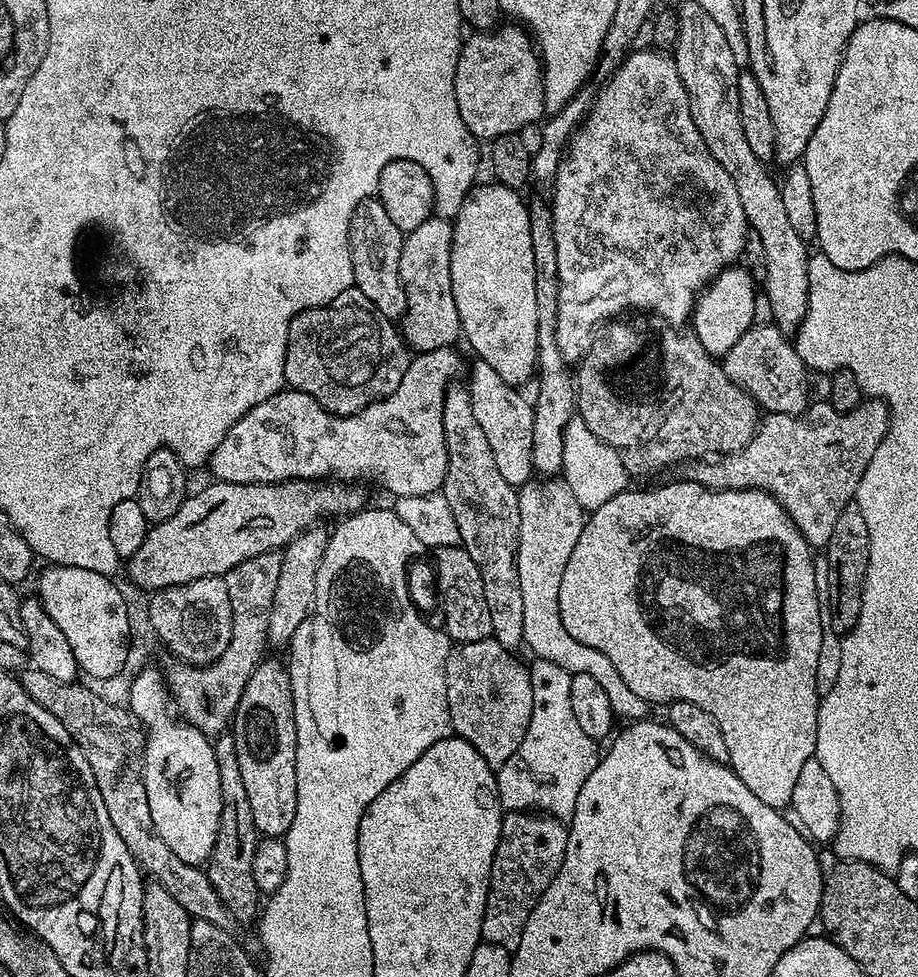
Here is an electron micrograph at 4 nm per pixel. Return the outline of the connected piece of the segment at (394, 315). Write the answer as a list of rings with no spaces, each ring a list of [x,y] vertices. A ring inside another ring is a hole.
[[[379,198],[364,200],[355,208],[348,227],[350,242],[350,258],[354,270],[354,286],[387,318],[396,322],[406,310],[406,290],[402,286],[402,278],[398,270],[398,262],[402,258],[402,246],[405,233],[394,226],[394,222],[386,214]]]

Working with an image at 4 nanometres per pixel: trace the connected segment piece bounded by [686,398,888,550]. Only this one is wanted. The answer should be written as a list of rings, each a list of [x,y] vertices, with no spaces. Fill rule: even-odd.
[[[865,399],[852,412],[839,412],[827,402],[812,402],[799,416],[767,413],[752,441],[742,450],[689,463],[686,476],[707,488],[760,488],[768,492],[784,505],[812,549],[824,550],[842,510],[855,501],[858,482],[862,482],[862,474],[866,474],[866,466],[870,466],[870,458],[874,458],[874,450],[878,450],[887,429],[885,400]]]

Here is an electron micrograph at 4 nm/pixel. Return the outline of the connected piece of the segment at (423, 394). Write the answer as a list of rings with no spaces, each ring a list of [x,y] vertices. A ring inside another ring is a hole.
[[[455,347],[439,348],[438,350],[413,355],[409,359],[406,374],[402,374],[402,382],[398,382],[398,390],[394,390],[394,394],[390,394],[386,398],[366,406],[362,411],[349,416],[335,416],[334,413],[326,411],[317,400],[310,398],[310,394],[305,392],[281,390],[278,394],[266,398],[266,402],[258,402],[258,406],[254,406],[249,412],[242,414],[242,418],[238,418],[238,422],[234,422],[234,426],[230,426],[226,438],[222,438],[220,445],[211,454],[210,469],[212,468],[213,474],[216,475],[213,477],[225,484],[277,484],[283,480],[327,480],[329,478],[345,482],[373,480],[374,483],[381,484],[386,491],[392,492],[393,497],[421,496],[422,494],[441,491],[446,478],[446,466],[448,465],[446,434],[442,426],[442,410],[444,409],[444,396],[448,393],[450,385],[455,381],[452,379],[460,372],[460,356],[456,351]]]

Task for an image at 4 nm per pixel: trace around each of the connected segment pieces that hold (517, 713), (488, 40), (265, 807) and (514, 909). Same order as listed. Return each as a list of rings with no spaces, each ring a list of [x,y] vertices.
[[[492,637],[456,644],[446,660],[447,709],[453,733],[475,746],[493,770],[517,752],[533,713],[528,668]]]
[[[515,23],[506,24],[491,30],[473,31],[472,37],[469,40],[467,37],[458,48],[454,70],[454,98],[458,98],[456,112],[462,114],[462,122],[466,122],[465,129],[470,130],[477,141],[490,142],[502,134],[523,133],[523,128],[530,127],[536,119],[539,121],[545,115],[544,69],[540,63],[539,51],[533,37],[523,27]]]
[[[271,658],[260,661],[260,665],[250,674],[246,690],[236,707],[236,715],[230,725],[231,735],[236,737],[238,766],[242,769],[242,782],[254,814],[254,826],[264,838],[283,838],[294,822],[294,810],[298,806],[298,778],[296,777],[296,723],[294,722],[294,698],[290,686],[290,674],[283,663]]]
[[[535,811],[508,812],[502,822],[498,850],[494,854],[486,910],[482,918],[482,937],[489,944],[514,950],[522,938],[526,918],[538,906],[542,894],[560,873],[566,858],[567,827],[552,816]]]

